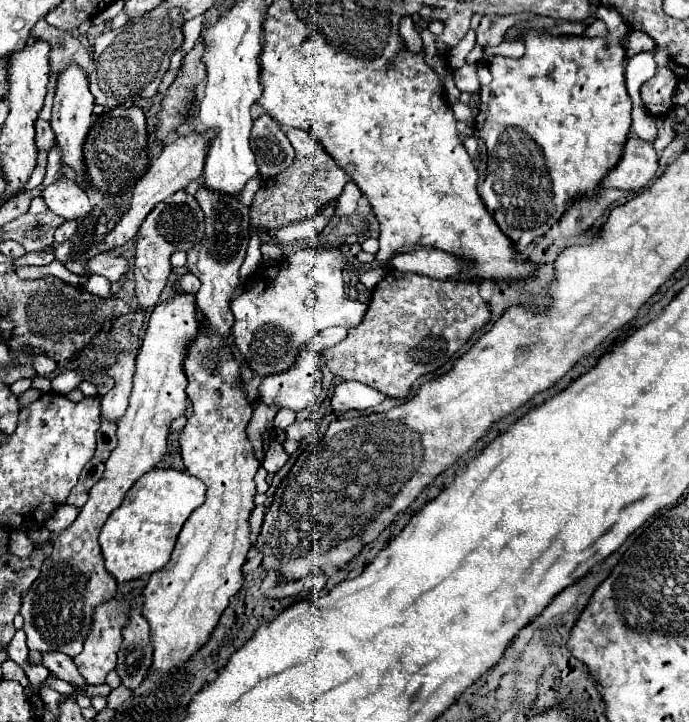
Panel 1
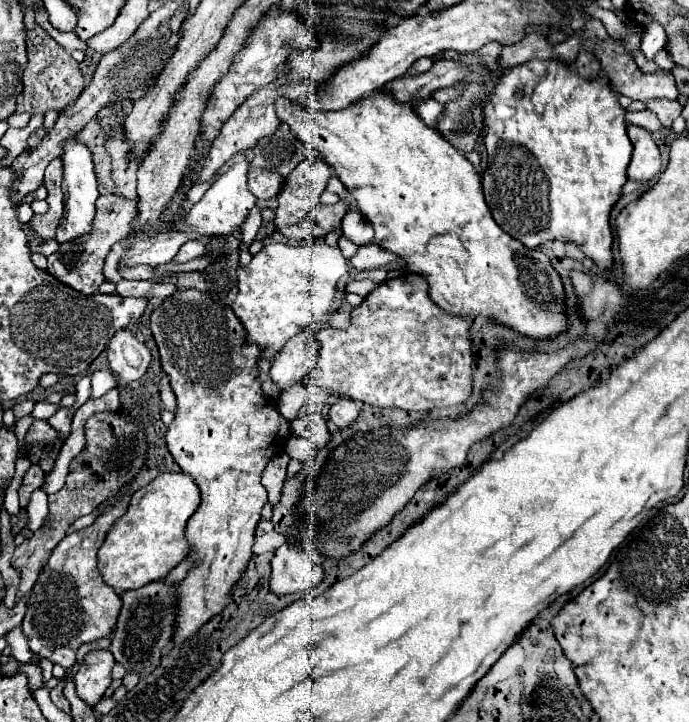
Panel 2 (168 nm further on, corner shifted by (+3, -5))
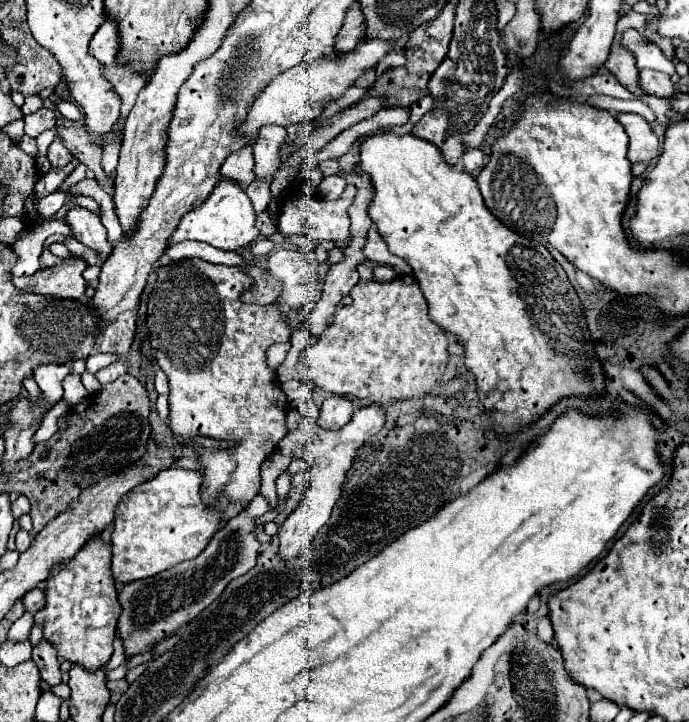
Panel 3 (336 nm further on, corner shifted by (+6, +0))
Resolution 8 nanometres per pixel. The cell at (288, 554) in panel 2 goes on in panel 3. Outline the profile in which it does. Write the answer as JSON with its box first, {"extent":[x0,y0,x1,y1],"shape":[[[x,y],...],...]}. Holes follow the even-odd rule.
{"extent":[279,406,385,560],"shape":[[[367,406],[367,408],[359,408],[351,422],[347,426],[343,426],[341,430],[323,430],[319,428],[319,424],[315,420],[311,420],[307,414],[303,418],[303,424],[299,430],[287,434],[281,442],[279,442],[279,450],[283,454],[289,454],[289,448],[301,448],[299,456],[309,464],[309,472],[311,472],[311,480],[309,480],[309,488],[305,490],[305,498],[303,502],[287,516],[287,520],[283,522],[283,526],[279,528],[279,558],[281,560],[293,560],[297,556],[301,556],[311,540],[315,538],[315,534],[327,524],[333,504],[339,498],[339,490],[341,490],[341,482],[345,480],[345,472],[349,470],[355,450],[367,442],[373,434],[377,434],[381,430],[381,426],[385,424],[385,412],[377,406]]]}

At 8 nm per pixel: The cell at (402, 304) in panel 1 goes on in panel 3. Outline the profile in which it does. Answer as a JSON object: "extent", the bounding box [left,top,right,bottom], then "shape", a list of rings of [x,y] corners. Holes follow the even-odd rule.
{"extent":[301,276,467,404],"shape":[[[399,276],[391,282],[359,282],[351,290],[353,302],[335,312],[323,336],[301,354],[301,378],[339,396],[363,398],[371,404],[389,404],[421,396],[455,396],[467,388],[467,380],[445,380],[447,344],[451,334],[439,328],[427,314],[427,302],[413,276]]]}

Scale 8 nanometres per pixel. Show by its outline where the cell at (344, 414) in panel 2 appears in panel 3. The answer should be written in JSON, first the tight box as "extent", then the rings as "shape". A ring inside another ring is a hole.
{"extent":[319,396,353,430],"shape":[[[333,396],[327,398],[321,406],[319,426],[327,430],[339,430],[349,422],[351,416],[353,416],[353,402],[345,396]]]}

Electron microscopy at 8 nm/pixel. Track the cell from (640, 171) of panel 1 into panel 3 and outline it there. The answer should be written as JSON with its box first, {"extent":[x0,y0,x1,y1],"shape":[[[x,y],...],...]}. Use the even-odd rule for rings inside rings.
{"extent":[617,114,659,162],"shape":[[[617,114],[629,136],[629,162],[649,162],[659,154],[659,142],[651,126],[639,114]]]}

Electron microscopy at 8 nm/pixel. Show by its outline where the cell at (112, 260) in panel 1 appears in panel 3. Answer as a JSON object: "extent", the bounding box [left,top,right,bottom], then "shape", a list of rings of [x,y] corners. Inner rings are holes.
{"extent":[167,178,259,250],"shape":[[[221,178],[219,184],[209,194],[209,198],[181,218],[177,230],[167,240],[167,246],[183,240],[199,240],[219,250],[237,250],[249,246],[257,236],[259,230],[255,228],[255,210],[251,206],[249,196],[233,178]]]}

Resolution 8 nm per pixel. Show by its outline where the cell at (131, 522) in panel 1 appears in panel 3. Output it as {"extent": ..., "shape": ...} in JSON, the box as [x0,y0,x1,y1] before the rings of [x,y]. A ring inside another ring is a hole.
{"extent":[111,468,215,584],"shape":[[[165,468],[121,498],[115,510],[115,530],[111,534],[111,574],[115,582],[127,584],[139,578],[151,578],[179,562],[191,560],[209,544],[215,534],[215,516],[203,506],[199,492],[199,472]]]}

